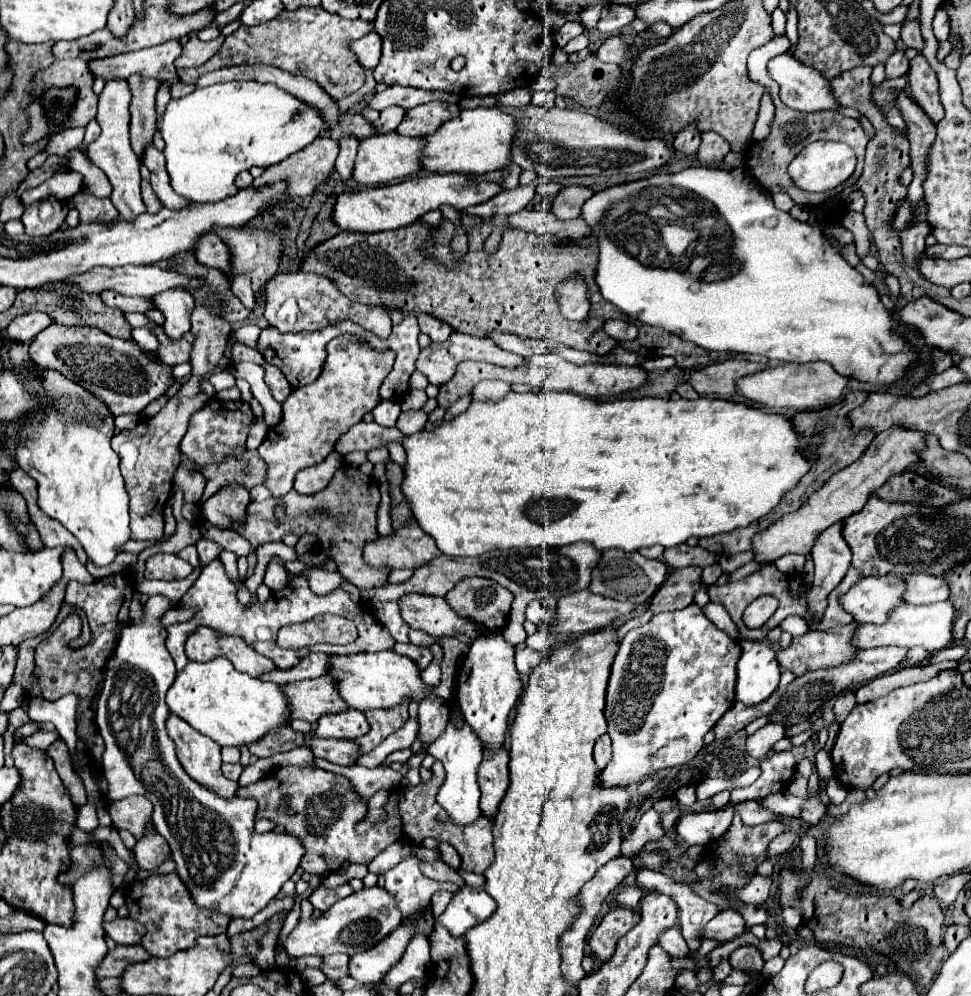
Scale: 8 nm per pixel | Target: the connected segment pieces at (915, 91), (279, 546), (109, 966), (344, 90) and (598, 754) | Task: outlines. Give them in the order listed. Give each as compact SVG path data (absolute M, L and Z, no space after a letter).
M921 54L911 60L907 78L909 78L913 100L927 112L927 116L933 122L939 122L945 114L939 100L939 80L935 76L935 70L929 66L929 62Z
M267 542L263 546L259 546L259 550L255 550L257 554L257 564L255 564L255 572L251 578L245 580L245 586L247 590L251 592L251 602L249 604L255 604L255 590L259 586L259 582L263 582L263 574L265 574L265 568L267 564L273 560L273 558L283 558L283 548L287 548L287 558L285 560L297 560L297 552L295 548L289 548L285 546L283 542Z
M117 946L115 950L109 950L101 964L95 970L95 978L107 978L107 976L119 976L123 970L131 964L145 962L149 954L143 950L143 946Z
M299 8L295 12L281 12L277 18L257 24L257 26L241 26L237 32L225 38L221 50L215 58L207 60L199 68L177 68L177 76L185 84L195 84L199 74L225 68L225 66L241 66L251 62L263 62L287 70L297 76L305 76L317 82L333 100L341 100L353 94L365 82L365 70L351 58L347 50L347 42L361 38L373 30L373 22L345 20L337 14L325 12L319 8Z
M607 734L597 740L593 756L595 756L595 762L597 762L599 768L603 768L603 766L607 766L611 762L611 738Z

